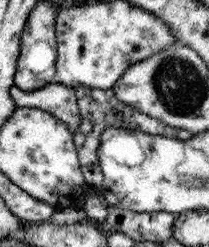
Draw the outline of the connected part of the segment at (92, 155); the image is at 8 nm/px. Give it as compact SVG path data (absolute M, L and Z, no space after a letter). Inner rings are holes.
M77 85L73 87L74 94L76 94L76 105L78 106L78 113L80 118L79 126L73 131L73 144L77 151L77 158L83 175L84 181L90 185L92 191L101 189L102 174L99 168L99 161L97 158L97 145L100 132L107 127L121 127L127 130L138 130L150 135L161 135L164 137L171 137L174 139L188 139L192 137L192 133L186 130L179 130L158 121L157 119L148 117L139 111L133 110L131 107L124 105L118 101L112 92L112 89L94 91L90 87L80 87Z

